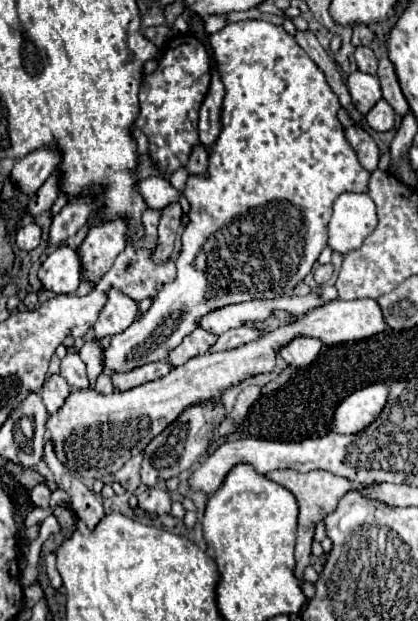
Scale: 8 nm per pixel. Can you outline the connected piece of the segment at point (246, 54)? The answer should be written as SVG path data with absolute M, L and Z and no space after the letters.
M245 20L245 22L235 22L227 24L221 32L211 34L211 48L225 84L225 98L221 106L221 132L217 140L209 146L209 166L207 166L207 176L197 176L191 174L187 178L185 186L185 196L189 200L189 222L183 230L181 236L181 252L177 258L177 278L157 292L157 298L153 300L151 308L141 314L125 332L115 334L105 342L103 348L103 366L111 372L129 372L133 368L139 368L141 364L165 360L167 352L171 352L175 346L181 344L181 340L197 328L197 320L205 316L207 312L215 308L223 308L229 304L245 302L245 300L263 300L263 298L277 298L283 294L289 294L313 268L315 260L319 258L321 250L327 246L327 224L331 218L331 206L333 200L343 194L343 192L367 192L367 182L369 182L369 172L359 164L355 150L345 138L345 130L341 122L337 120L337 110L341 108L339 96L331 90L331 86L325 80L325 74L321 68L307 56L307 52L295 42L291 34L283 30L283 26L265 22L265 20Z

